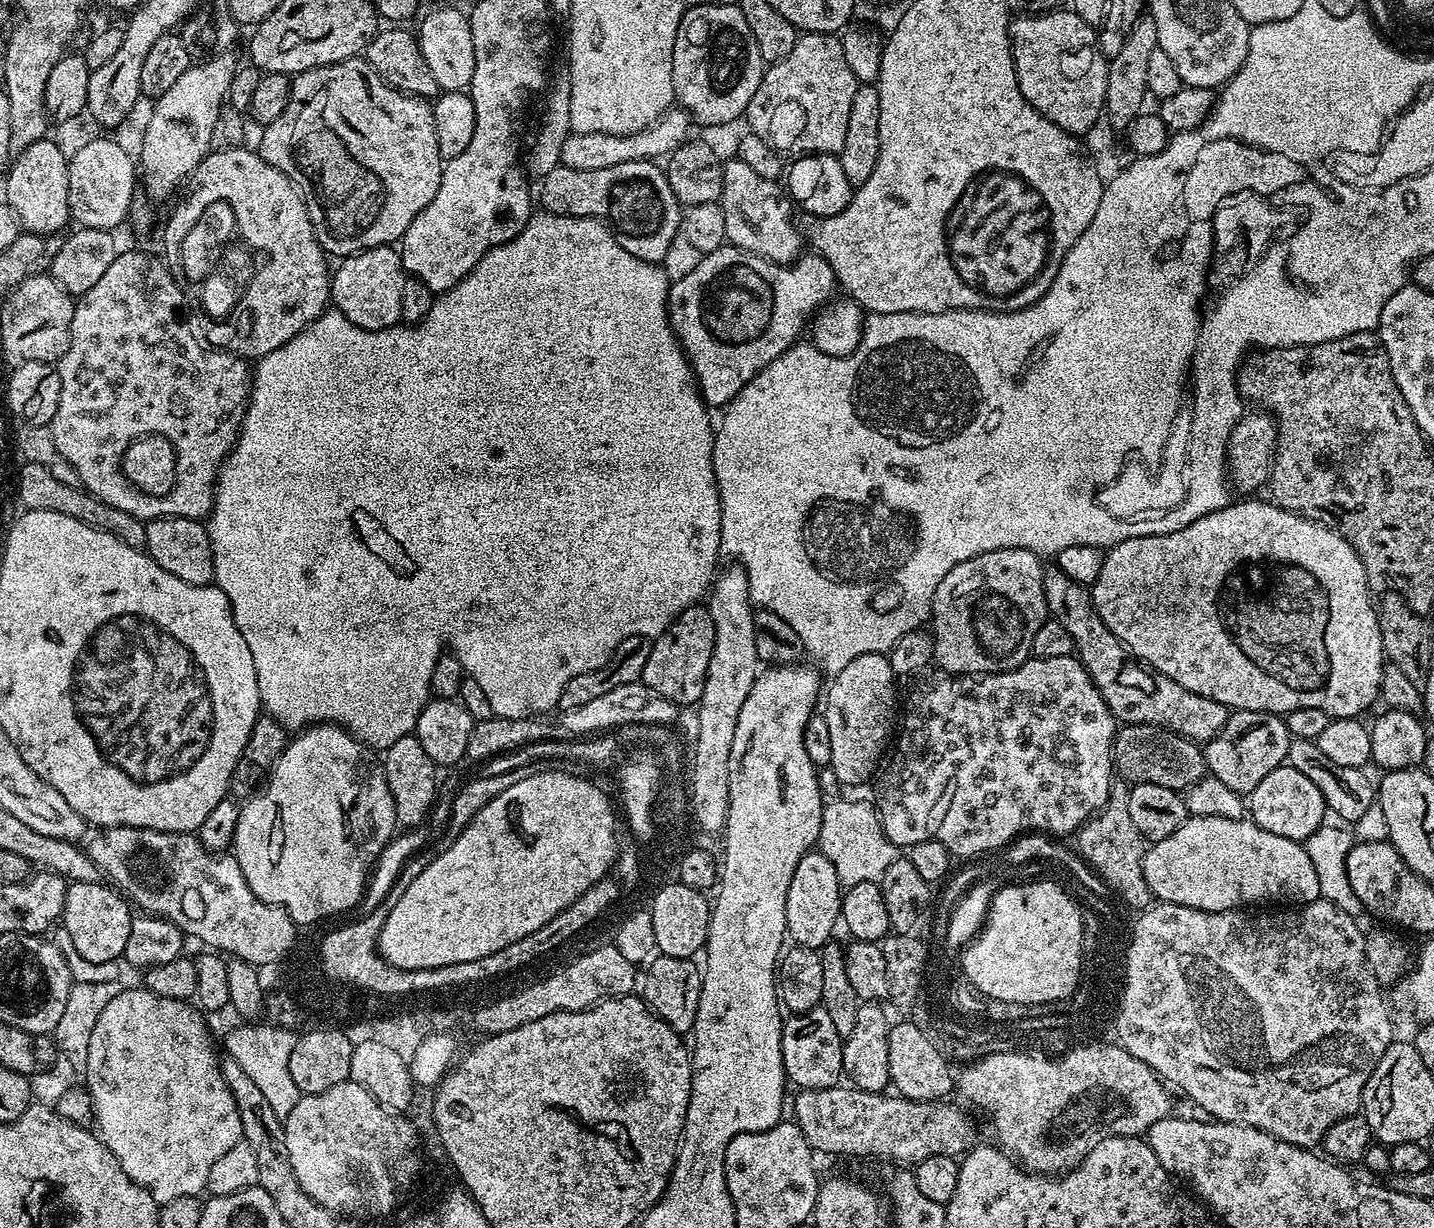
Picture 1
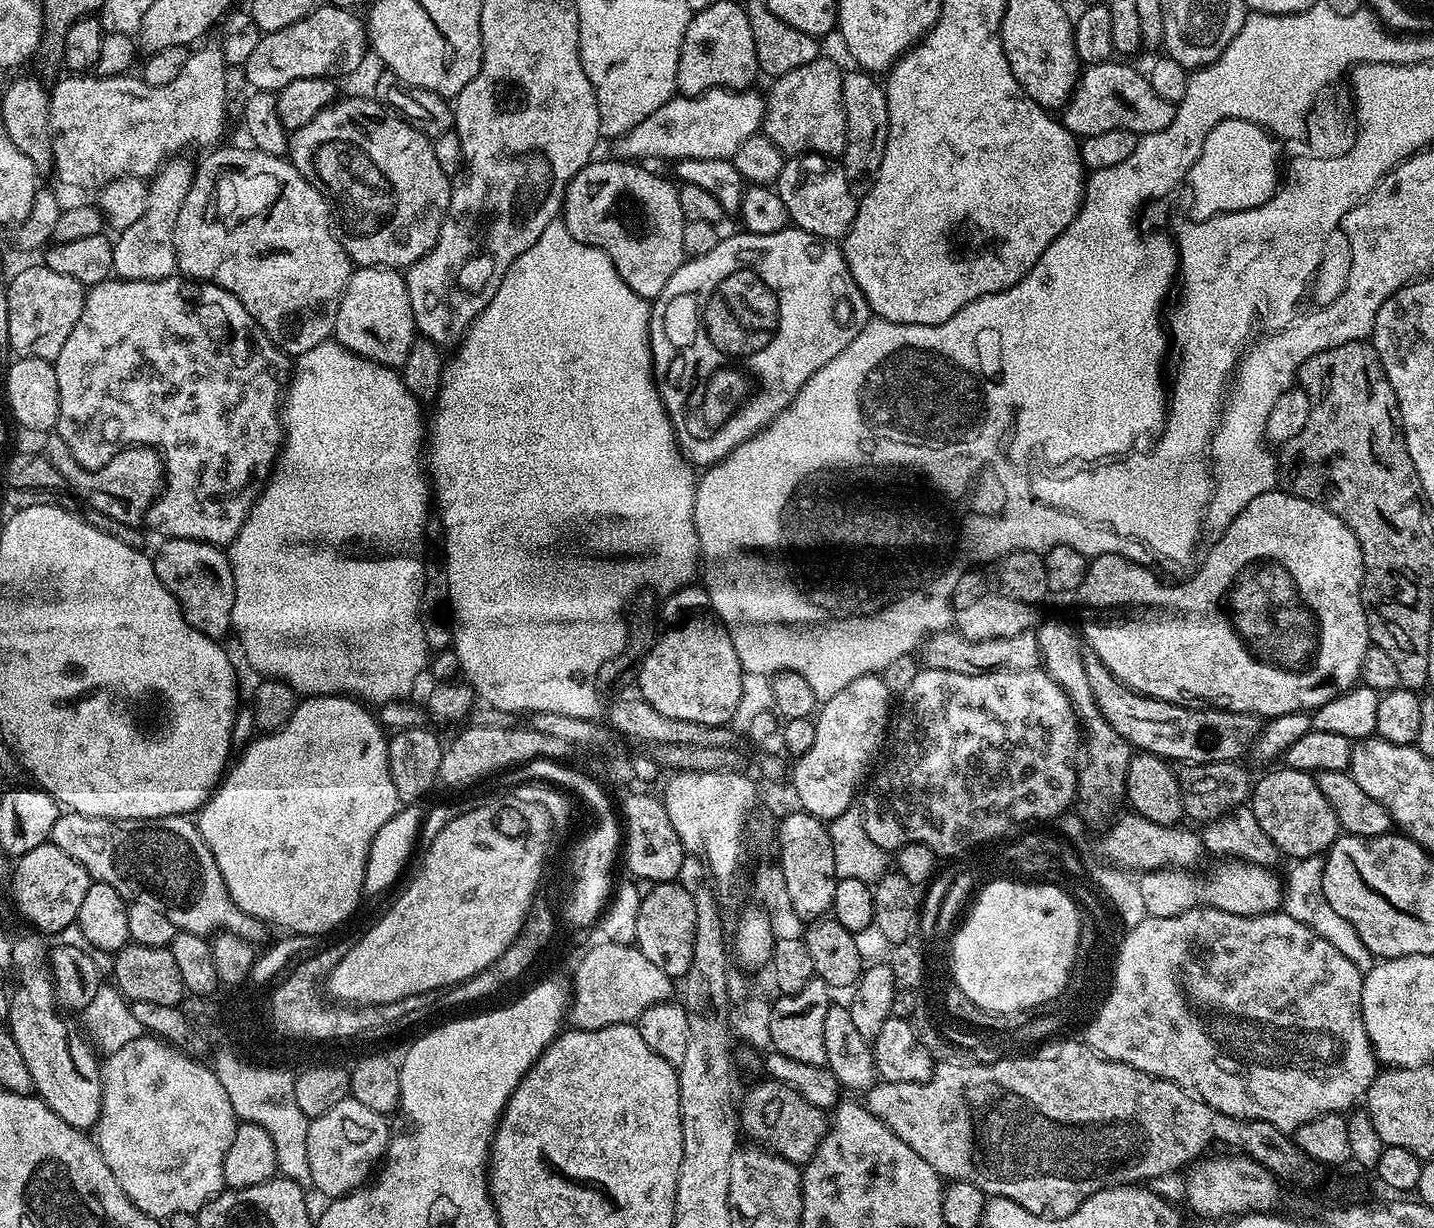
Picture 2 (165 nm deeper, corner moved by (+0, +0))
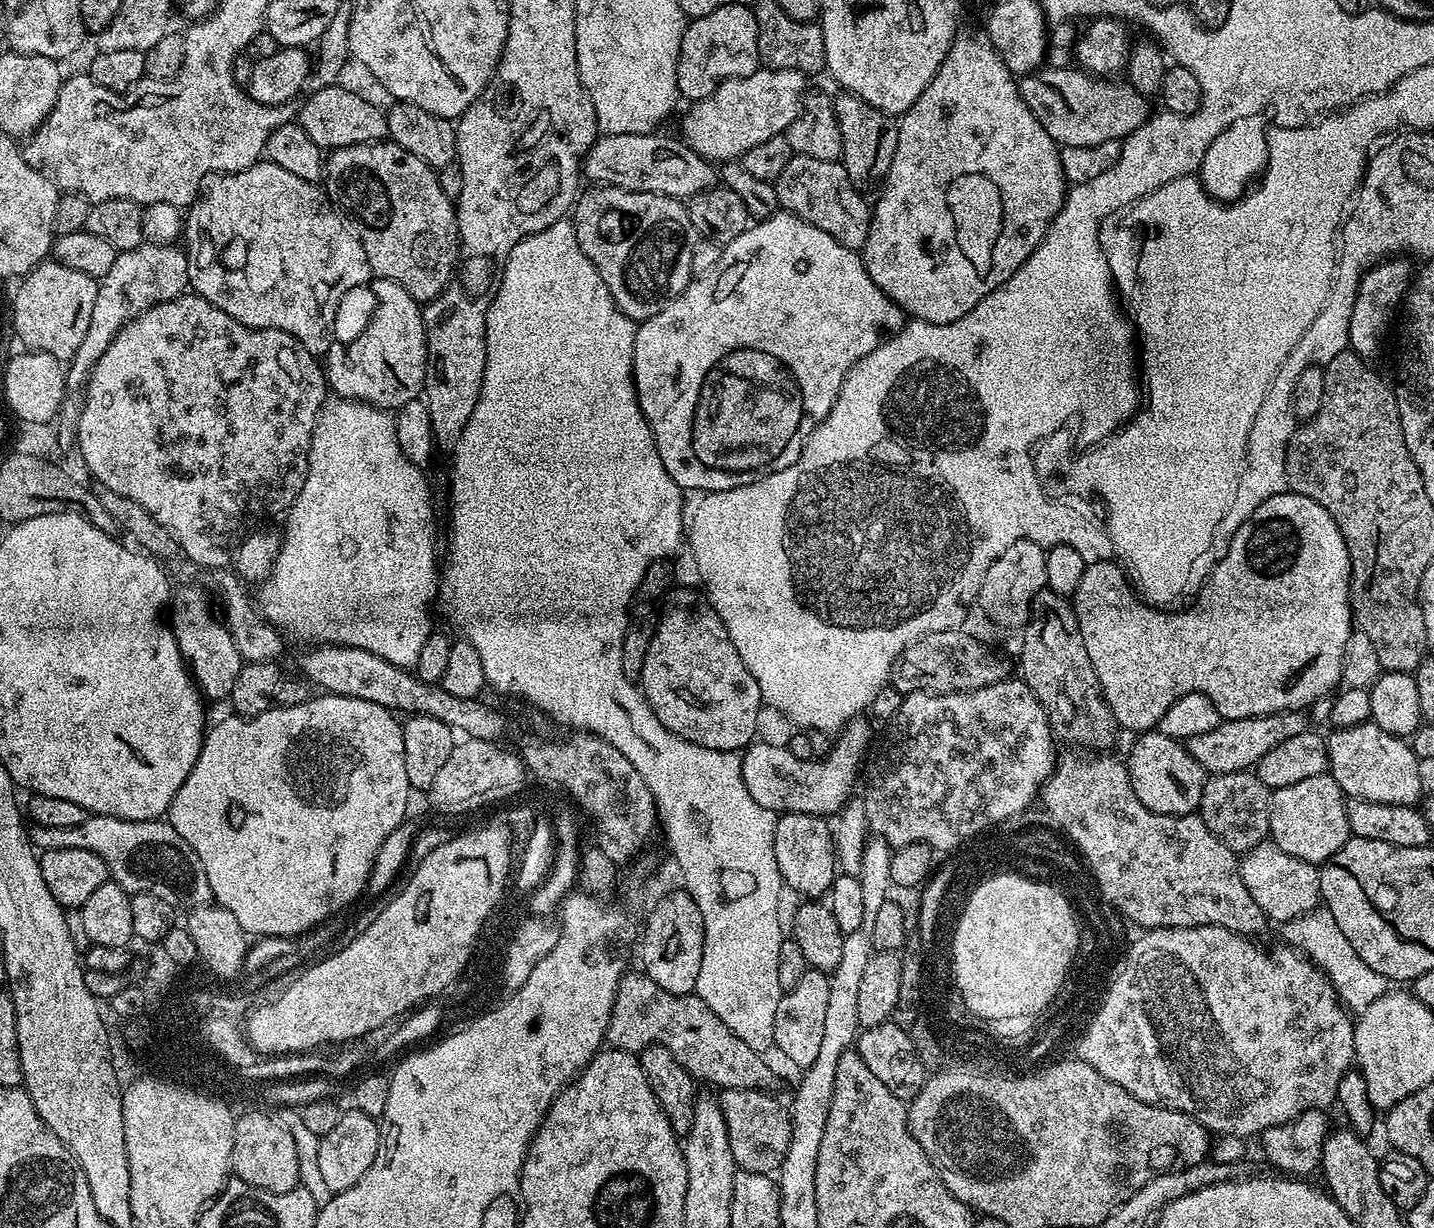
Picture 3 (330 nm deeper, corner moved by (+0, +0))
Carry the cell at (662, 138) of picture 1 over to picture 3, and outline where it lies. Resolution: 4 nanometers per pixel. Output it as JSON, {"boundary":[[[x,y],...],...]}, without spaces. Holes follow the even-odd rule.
{"boundary":[[[757,68],[754,74],[730,78],[714,90],[712,96],[695,101],[684,116],[685,144],[713,162],[727,162],[743,156],[746,150],[766,142],[766,138],[782,136],[799,118],[806,103],[809,81],[798,70]]]}

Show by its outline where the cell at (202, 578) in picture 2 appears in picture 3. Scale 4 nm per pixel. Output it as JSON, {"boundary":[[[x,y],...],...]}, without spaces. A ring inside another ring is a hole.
{"boundary":[[[188,584],[171,593],[170,596],[170,627],[172,637],[184,663],[196,682],[197,688],[209,701],[227,701],[234,690],[234,682],[238,679],[245,661],[238,652],[235,640],[221,621],[212,617],[212,604],[208,596],[200,588]],[[172,612],[172,620],[171,620]],[[209,696],[209,697],[208,697]]]}

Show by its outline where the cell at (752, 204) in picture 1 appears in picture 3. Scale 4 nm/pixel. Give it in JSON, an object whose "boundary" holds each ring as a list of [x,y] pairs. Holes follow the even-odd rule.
{"boundary":[[[600,134],[584,156],[582,172],[596,186],[621,188],[631,192],[662,194],[675,200],[687,201],[689,196],[717,187],[718,168],[713,161],[699,156],[683,139],[646,134]]]}

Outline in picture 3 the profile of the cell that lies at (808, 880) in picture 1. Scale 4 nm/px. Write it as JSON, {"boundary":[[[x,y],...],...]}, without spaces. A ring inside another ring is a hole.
{"boundary":[[[801,812],[783,813],[774,830],[774,854],[778,858],[781,881],[804,896],[800,898],[820,898],[833,891],[838,880],[838,865],[832,829],[825,817]]]}

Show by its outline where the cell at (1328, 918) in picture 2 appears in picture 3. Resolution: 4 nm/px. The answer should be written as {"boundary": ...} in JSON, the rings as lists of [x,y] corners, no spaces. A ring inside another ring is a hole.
{"boundary":[[[1320,906],[1296,919],[1287,920],[1281,928],[1285,939],[1283,941],[1289,947],[1304,953],[1313,964],[1318,965],[1327,974],[1335,992],[1349,1011],[1356,1014],[1364,1012],[1388,990],[1385,977],[1366,966],[1366,962],[1362,961],[1354,946],[1350,945],[1350,940],[1342,933],[1338,922],[1326,908]]]}

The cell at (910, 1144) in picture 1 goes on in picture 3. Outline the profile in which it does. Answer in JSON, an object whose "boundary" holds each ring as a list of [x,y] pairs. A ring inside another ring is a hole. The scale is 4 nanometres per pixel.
{"boundary":[[[726,1088],[719,1093],[720,1109],[726,1118],[726,1134],[730,1134],[730,1154],[734,1154],[734,1162],[741,1172],[775,1173],[790,1146],[792,1117],[768,1095],[759,1088]]]}

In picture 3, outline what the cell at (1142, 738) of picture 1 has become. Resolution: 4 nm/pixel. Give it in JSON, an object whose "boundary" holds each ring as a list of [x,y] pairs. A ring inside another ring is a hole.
{"boundary":[[[1255,771],[1209,775],[1204,782],[1198,815],[1227,848],[1243,854],[1269,839],[1271,805],[1272,792],[1256,777]]]}

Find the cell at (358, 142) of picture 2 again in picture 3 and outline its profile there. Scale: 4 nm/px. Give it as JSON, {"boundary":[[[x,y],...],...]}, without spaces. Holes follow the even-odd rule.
{"boundary":[[[391,142],[355,144],[349,148],[333,148],[323,161],[326,195],[337,209],[356,219],[354,231],[366,250],[366,258],[372,267],[373,277],[398,282],[415,300],[427,302],[442,295],[453,283],[460,258],[460,235],[456,221],[456,205],[440,185],[437,169],[422,158],[402,150]]]}

